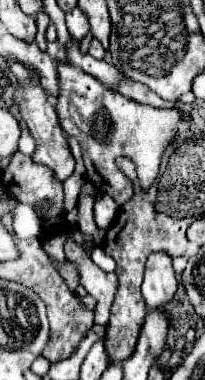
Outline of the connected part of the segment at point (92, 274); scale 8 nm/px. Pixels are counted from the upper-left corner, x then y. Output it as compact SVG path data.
M66 240L64 244L64 252L66 252L66 260L74 264L78 276L80 276L80 286L86 288L86 292L90 296L96 298L98 306L94 312L94 324L108 324L110 318L110 306L118 288L118 278L114 272L104 272L100 270L92 258L88 256L88 252L84 252L80 246L76 246L74 240Z

